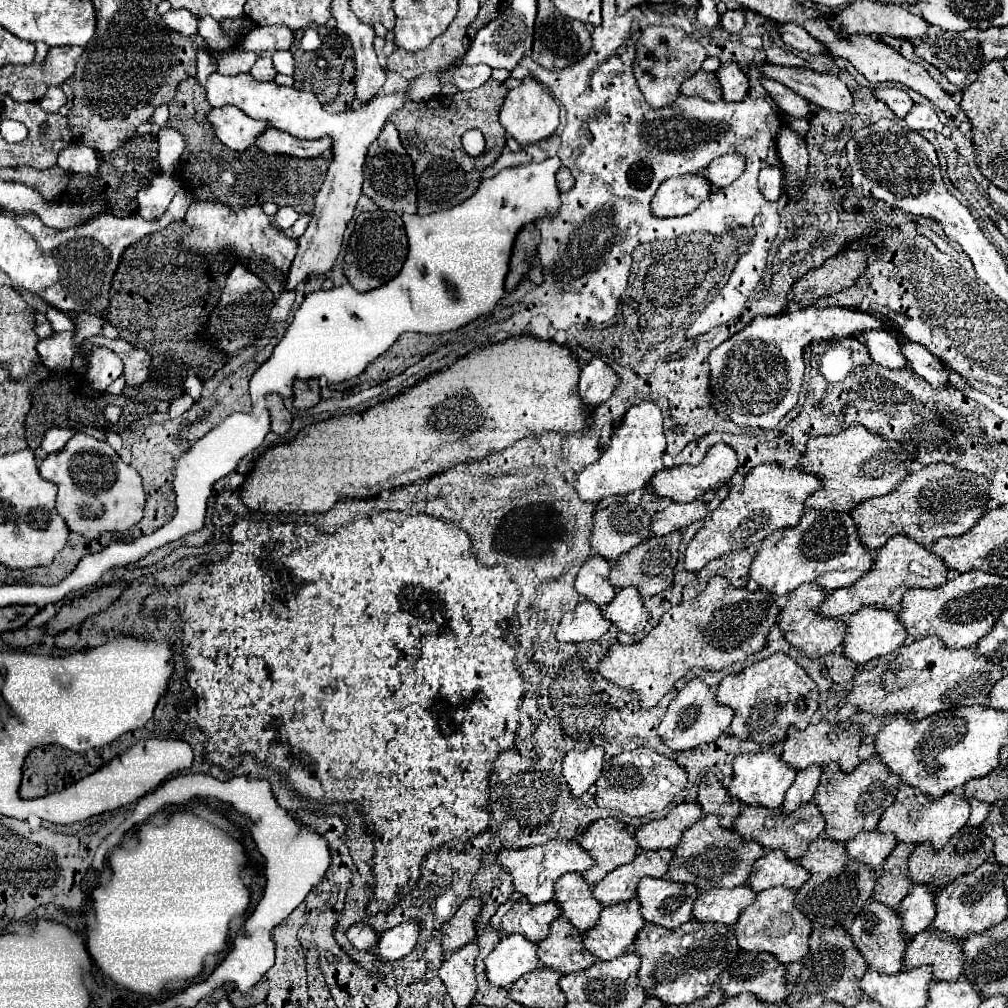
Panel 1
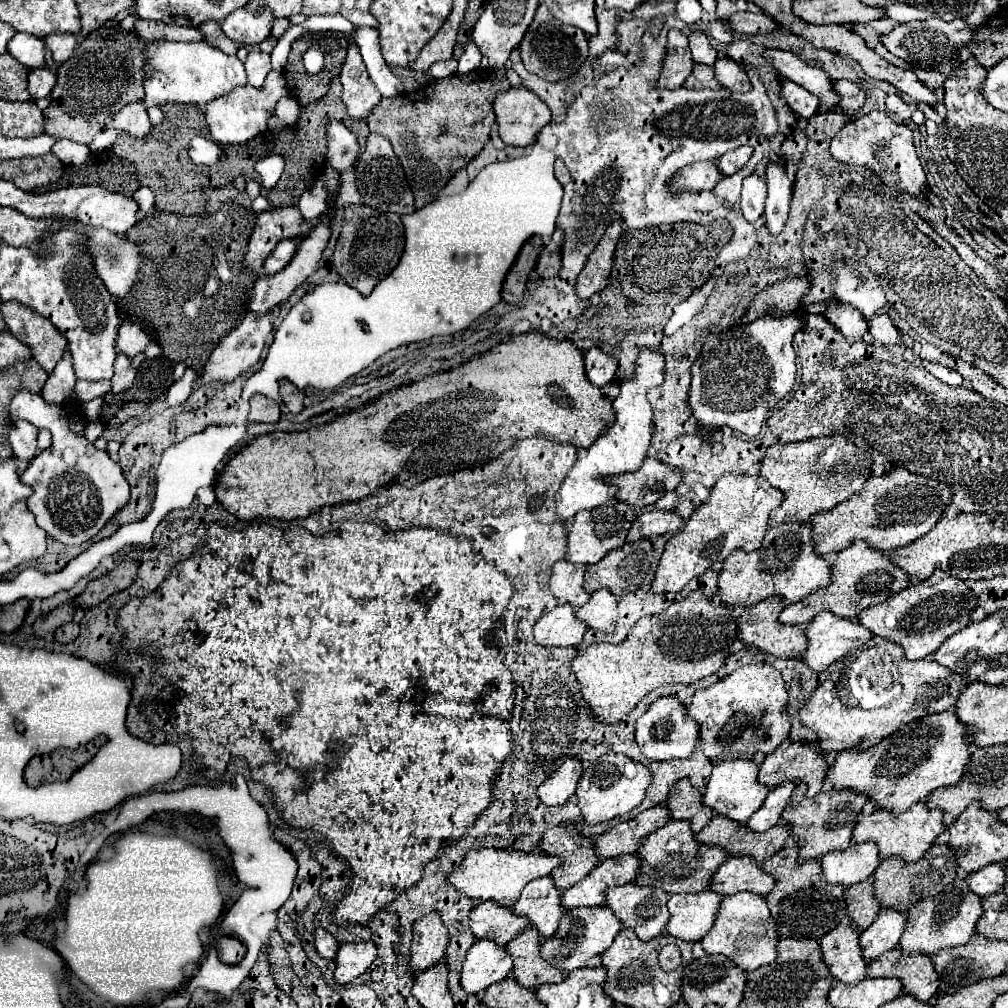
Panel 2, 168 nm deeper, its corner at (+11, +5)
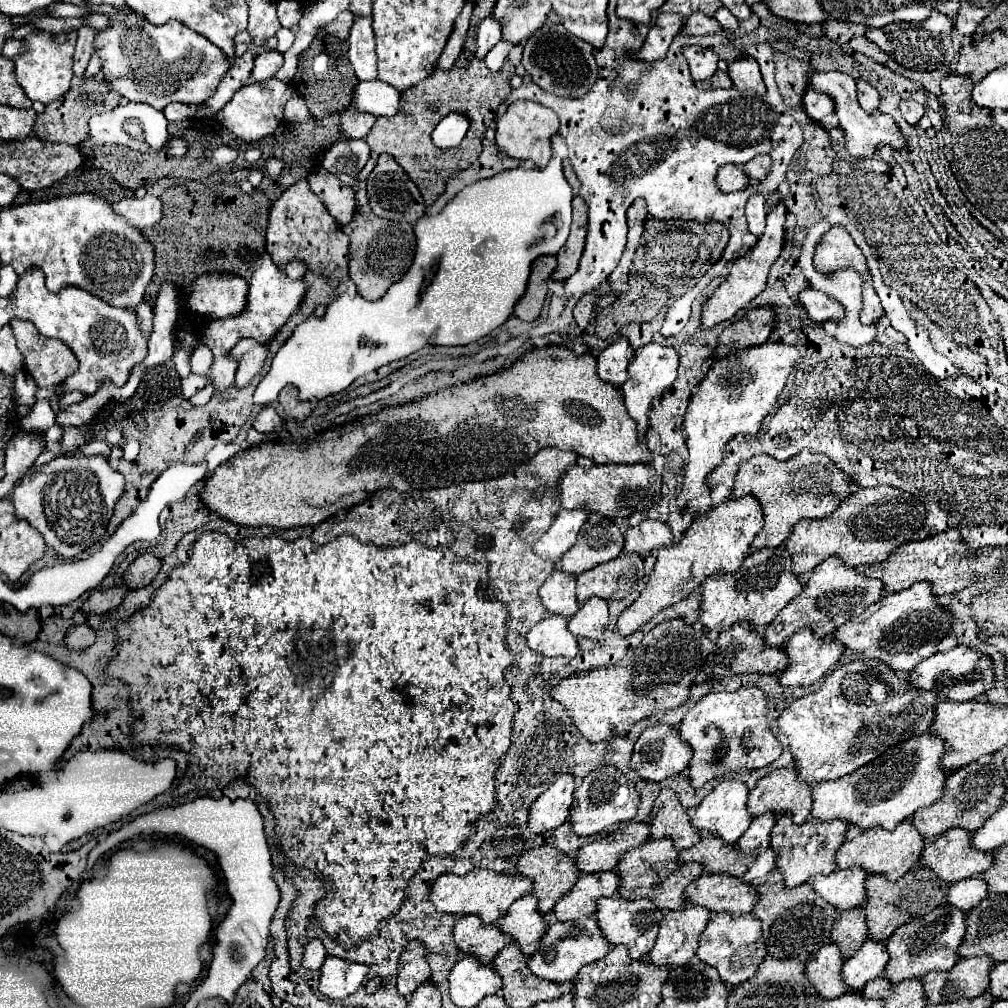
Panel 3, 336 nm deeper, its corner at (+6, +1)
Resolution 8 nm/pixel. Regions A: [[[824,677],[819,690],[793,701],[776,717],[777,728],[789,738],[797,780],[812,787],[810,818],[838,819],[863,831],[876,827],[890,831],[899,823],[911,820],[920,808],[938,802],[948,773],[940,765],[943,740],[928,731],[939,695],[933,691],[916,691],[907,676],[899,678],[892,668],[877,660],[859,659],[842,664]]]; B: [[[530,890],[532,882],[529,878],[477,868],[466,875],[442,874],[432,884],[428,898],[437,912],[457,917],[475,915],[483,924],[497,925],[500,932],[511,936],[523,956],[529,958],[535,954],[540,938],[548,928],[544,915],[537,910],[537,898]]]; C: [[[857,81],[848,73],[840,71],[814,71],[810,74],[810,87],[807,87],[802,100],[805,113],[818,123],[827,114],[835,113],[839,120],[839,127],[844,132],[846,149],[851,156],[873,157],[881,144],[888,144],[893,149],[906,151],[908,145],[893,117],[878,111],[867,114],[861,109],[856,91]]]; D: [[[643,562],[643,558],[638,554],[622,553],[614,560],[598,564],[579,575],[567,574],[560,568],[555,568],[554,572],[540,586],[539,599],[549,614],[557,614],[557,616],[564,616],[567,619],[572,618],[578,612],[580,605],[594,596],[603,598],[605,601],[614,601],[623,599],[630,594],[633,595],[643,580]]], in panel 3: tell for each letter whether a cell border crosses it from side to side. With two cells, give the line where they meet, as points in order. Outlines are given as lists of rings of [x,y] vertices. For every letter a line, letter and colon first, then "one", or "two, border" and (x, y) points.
A: two, border (927, 733), (908, 737), (847, 775), (821, 781), (811, 786)
B: two, border (529, 893), (519, 897), (495, 924)
C: two, border (810, 87), (823, 91), (832, 99), (834, 102), (834, 112)
D: two, border (576, 575), (574, 578), (576, 583), (574, 595), (580, 604)

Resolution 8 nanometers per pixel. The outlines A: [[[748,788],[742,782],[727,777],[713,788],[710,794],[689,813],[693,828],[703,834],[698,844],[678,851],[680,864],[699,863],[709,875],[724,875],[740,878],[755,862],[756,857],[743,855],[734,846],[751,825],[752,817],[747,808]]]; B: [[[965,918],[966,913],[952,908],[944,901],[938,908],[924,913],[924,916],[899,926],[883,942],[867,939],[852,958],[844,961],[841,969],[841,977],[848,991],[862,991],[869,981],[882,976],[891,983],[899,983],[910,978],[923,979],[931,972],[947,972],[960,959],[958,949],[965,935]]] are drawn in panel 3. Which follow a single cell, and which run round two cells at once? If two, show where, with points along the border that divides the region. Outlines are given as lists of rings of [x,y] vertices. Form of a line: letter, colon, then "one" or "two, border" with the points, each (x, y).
A: two, border (703, 834), (706, 832), (715, 833), (724, 841), (733, 845)
B: two, border (884, 940), (888, 960), (883, 968), (883, 975)

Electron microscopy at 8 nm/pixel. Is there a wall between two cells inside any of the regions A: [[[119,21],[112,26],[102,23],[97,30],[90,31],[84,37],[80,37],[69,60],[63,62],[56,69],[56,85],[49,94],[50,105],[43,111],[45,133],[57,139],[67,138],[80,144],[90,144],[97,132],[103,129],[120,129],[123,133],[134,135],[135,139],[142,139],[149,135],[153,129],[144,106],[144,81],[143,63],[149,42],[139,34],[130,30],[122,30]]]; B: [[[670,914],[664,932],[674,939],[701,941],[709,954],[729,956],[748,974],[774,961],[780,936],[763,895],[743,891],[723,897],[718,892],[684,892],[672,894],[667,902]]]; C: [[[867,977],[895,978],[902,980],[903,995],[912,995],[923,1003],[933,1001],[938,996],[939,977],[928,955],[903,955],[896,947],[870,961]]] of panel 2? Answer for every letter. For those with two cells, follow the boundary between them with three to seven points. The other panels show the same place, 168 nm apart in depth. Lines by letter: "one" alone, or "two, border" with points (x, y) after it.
A: two, border (142, 102), (135, 101), (124, 105), (103, 126), (104, 128)
B: two, border (723, 897), (714, 915), (713, 924), (701, 938), (701, 941)
C: one

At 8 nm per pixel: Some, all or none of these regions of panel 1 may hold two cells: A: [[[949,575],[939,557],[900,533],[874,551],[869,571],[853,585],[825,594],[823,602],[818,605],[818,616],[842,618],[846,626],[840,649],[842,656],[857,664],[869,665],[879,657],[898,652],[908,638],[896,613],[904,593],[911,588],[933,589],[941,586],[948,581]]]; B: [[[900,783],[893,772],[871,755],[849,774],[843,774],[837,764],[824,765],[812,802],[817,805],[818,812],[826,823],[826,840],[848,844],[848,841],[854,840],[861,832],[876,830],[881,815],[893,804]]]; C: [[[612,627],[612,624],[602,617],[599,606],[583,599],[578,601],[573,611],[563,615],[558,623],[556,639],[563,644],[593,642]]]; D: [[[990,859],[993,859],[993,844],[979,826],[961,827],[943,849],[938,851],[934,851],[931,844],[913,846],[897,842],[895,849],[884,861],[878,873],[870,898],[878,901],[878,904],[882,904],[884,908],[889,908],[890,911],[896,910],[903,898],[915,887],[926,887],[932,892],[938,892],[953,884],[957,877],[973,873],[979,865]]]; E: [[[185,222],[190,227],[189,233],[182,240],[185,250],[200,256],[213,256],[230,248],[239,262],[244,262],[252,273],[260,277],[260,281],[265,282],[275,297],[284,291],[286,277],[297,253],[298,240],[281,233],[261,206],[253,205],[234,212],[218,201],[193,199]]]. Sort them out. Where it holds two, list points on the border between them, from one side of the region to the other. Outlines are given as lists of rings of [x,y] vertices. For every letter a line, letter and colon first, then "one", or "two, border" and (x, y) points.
A: two, border (895, 610), (863, 605), (842, 618)
B: one
C: one
D: two, border (915, 846), (905, 862), (906, 878), (914, 887)
E: one

